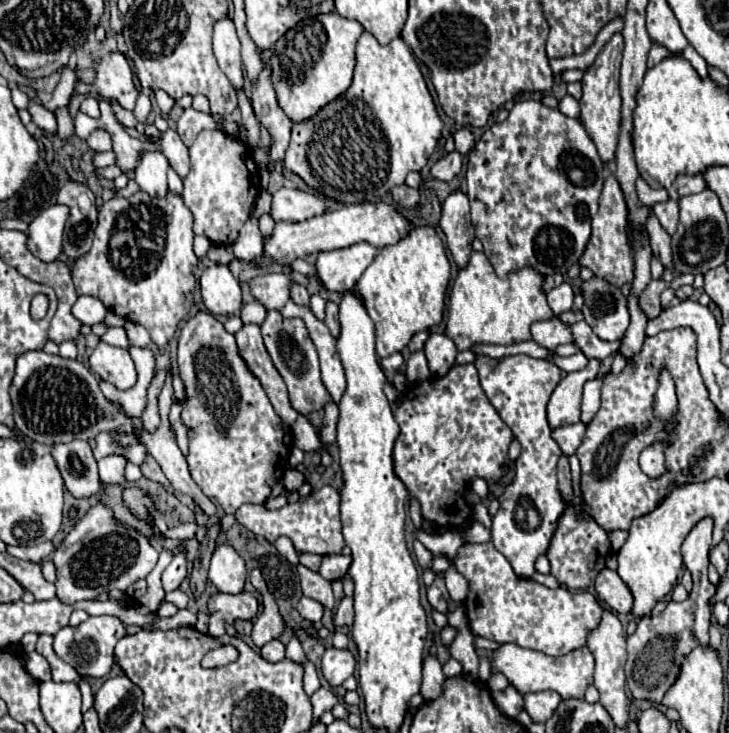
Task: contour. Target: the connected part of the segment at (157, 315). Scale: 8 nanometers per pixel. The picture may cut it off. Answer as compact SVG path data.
M137 191L129 199L113 197L103 203L99 211L99 225L95 229L93 247L73 265L73 285L77 295L91 295L107 309L115 311L127 321L143 325L153 343L163 347L171 341L177 325L187 317L193 305L193 289L197 257L193 253L193 215L179 195L167 193L163 199L151 199L147 193Z

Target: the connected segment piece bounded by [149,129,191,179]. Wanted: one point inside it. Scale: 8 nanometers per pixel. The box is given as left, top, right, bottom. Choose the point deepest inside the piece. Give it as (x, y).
(170, 144)

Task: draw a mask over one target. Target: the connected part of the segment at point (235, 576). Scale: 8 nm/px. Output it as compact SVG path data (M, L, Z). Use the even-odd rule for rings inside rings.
M225 543L215 549L209 567L209 579L221 593L237 595L245 591L245 579L247 579L245 561L231 545Z

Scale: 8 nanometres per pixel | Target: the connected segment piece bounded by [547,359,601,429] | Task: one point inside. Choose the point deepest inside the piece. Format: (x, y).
(564, 408)

